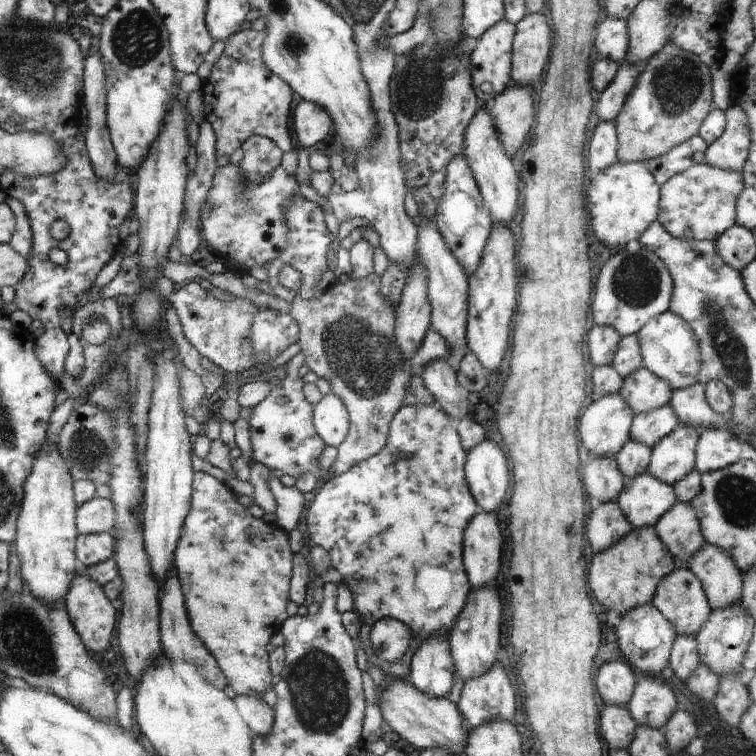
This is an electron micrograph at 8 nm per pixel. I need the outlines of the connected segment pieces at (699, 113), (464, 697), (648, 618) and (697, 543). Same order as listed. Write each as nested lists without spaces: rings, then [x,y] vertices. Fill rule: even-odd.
[[[669,42],[649,58],[642,67],[640,76],[636,79],[622,110],[616,116],[614,122],[616,124],[616,132],[618,132],[618,161],[634,162],[634,160],[650,160],[670,152],[670,148],[690,140],[692,136],[698,135],[697,132],[704,122],[704,118],[710,110],[717,104],[712,96],[711,85],[712,71],[700,62],[698,56],[680,50],[678,46],[674,46]]]
[[[494,663],[484,674],[470,677],[464,682],[457,705],[468,719],[469,730],[490,719],[514,720],[514,690],[504,668]]]
[[[642,605],[632,609],[624,616],[621,616],[620,627],[616,629],[615,634],[618,638],[620,650],[626,656],[626,660],[630,662],[631,667],[634,666],[642,674],[662,678],[662,670],[669,664],[671,648],[677,634],[660,610],[652,605]]]
[[[676,502],[655,524],[655,531],[671,554],[676,569],[689,569],[689,559],[705,545],[698,517],[689,503]]]

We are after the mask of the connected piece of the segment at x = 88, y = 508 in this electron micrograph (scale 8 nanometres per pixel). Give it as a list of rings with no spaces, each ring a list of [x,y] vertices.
[[[98,497],[90,499],[77,508],[75,520],[78,534],[114,532],[115,508],[110,499]]]

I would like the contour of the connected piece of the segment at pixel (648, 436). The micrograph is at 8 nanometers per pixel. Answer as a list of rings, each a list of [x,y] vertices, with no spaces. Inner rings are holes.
[[[668,404],[634,416],[629,438],[652,449],[659,440],[670,434],[679,424],[679,416]]]

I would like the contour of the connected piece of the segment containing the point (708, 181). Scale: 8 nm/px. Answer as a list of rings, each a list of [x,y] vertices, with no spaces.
[[[697,164],[659,186],[661,197],[657,221],[676,238],[716,242],[723,232],[737,224],[735,206],[745,187],[742,173],[738,170]]]

